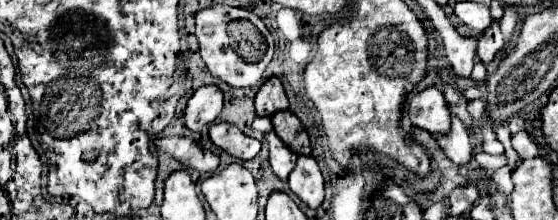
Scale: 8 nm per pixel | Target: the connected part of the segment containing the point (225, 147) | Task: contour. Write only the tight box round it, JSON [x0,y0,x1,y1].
[209,124,261,160]

